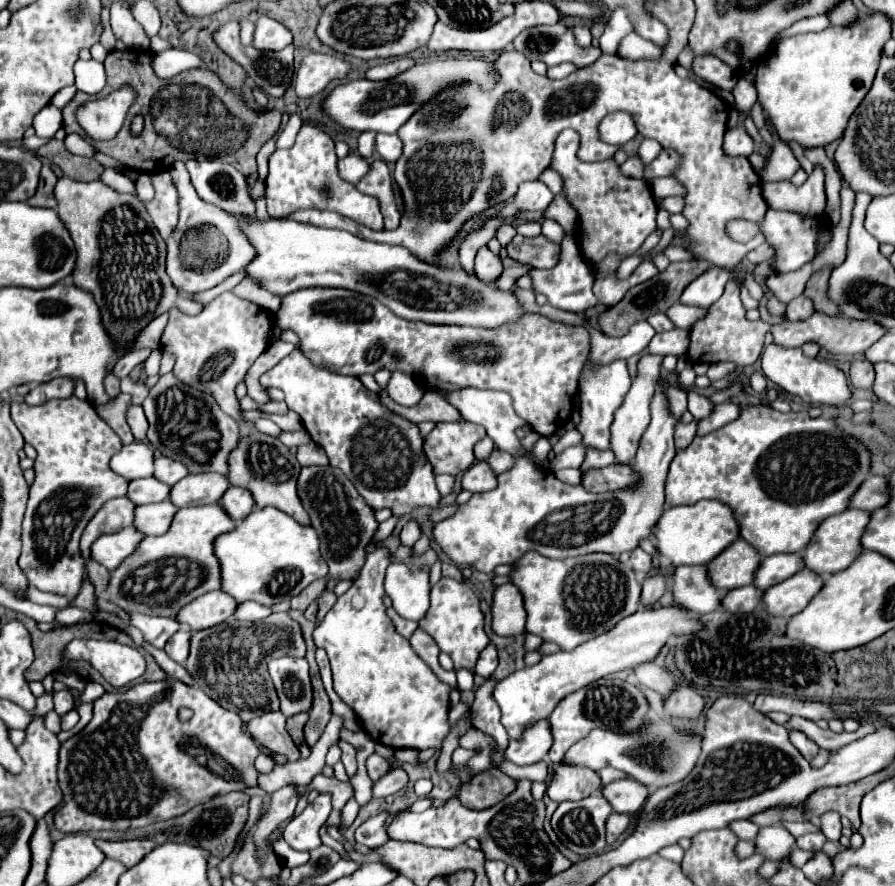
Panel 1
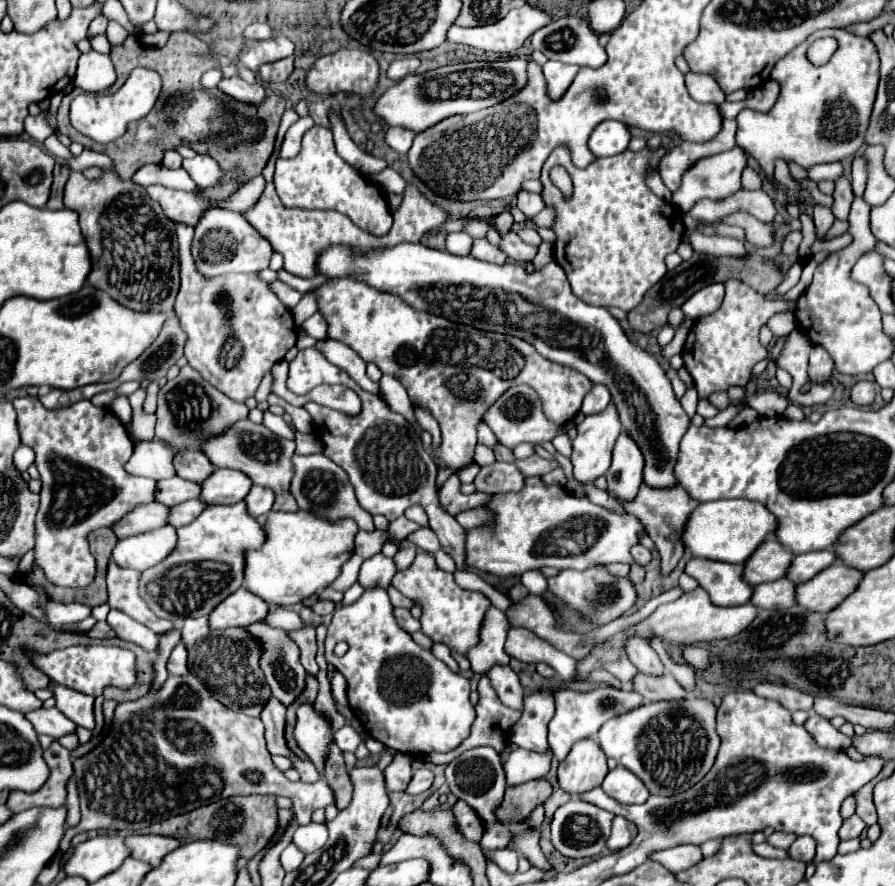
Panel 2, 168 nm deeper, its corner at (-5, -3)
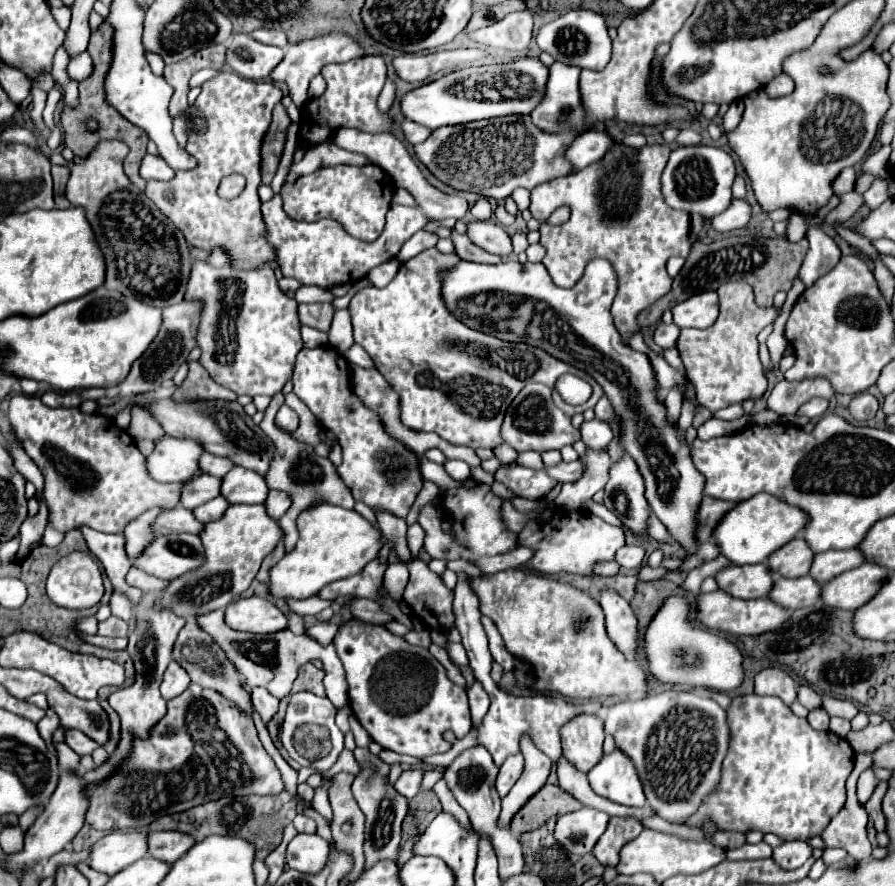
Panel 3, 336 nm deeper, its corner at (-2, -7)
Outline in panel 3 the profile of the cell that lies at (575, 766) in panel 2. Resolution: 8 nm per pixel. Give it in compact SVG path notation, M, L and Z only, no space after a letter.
M578 714L562 726L562 748L564 756L582 770L588 772L602 758L602 742L604 742L604 720L602 716Z

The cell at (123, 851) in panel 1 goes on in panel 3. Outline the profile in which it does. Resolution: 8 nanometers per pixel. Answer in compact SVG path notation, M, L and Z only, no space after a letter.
M164 830L164 832L152 832L148 842L150 856L174 864L178 858L182 858L192 846L196 844L190 834L182 834L178 830Z

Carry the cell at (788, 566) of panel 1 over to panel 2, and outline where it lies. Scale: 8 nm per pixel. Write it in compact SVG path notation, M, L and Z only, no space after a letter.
M819 550L819 552L807 552L807 554L799 554L793 558L789 570L787 570L787 578L793 584L801 584L807 582L809 578L813 578L817 572L821 572L823 568L827 568L829 564L833 564L837 560L837 556L833 554L833 550Z

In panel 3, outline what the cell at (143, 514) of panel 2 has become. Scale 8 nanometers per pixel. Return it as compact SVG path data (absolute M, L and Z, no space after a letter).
M176 506L172 510L164 510L154 524L156 534L174 534L174 532L188 532L188 534L200 534L204 530L204 524L198 522L192 514L192 510L184 506Z

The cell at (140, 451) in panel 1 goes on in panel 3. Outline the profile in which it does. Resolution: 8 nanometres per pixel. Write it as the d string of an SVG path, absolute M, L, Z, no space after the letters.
M164 436L156 442L156 450L146 458L150 476L168 478L160 482L184 482L198 470L198 458L204 454L202 442L194 438Z

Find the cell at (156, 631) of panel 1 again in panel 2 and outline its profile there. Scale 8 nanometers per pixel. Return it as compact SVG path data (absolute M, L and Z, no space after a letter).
M109 562L109 572L107 572L109 606L117 608L117 610L129 614L133 620L149 626L157 636L173 630L175 628L173 622L157 618L149 610L149 606L141 600L141 596L137 594L137 582L139 582L137 570L125 570L125 568L119 568L115 562Z

